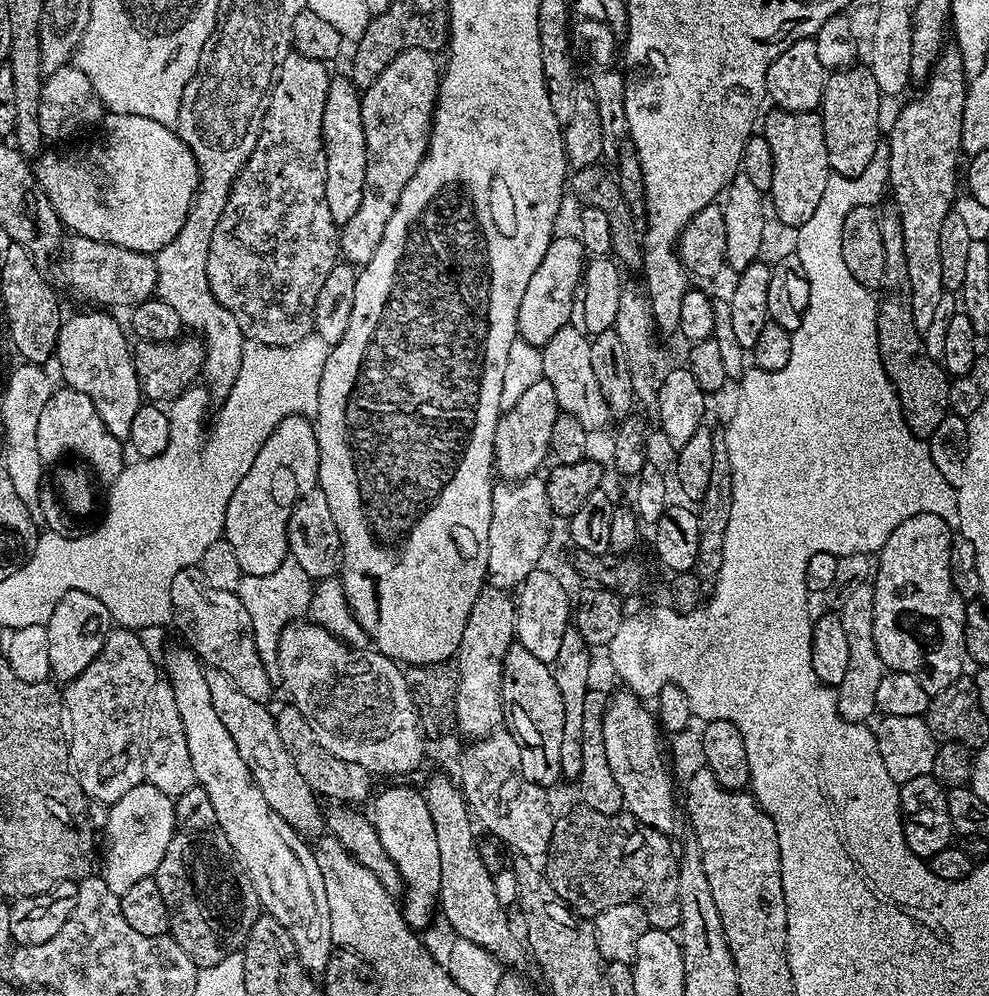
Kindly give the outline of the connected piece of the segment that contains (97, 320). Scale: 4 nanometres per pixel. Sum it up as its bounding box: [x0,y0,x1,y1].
[55,310,142,442]

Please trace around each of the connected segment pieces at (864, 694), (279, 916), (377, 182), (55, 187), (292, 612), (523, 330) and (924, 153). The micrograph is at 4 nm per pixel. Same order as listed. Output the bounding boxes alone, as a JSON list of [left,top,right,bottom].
[[836,583,886,724],[162,646,334,974],[339,48,441,266],[34,112,200,254],[235,558,313,678],[516,235,622,346],[886,46,970,334]]

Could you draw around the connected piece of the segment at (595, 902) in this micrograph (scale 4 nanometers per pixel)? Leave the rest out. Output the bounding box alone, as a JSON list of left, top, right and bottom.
[546,806,680,933]

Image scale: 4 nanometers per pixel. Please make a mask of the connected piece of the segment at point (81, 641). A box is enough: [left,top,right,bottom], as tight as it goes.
[45,591,112,682]

